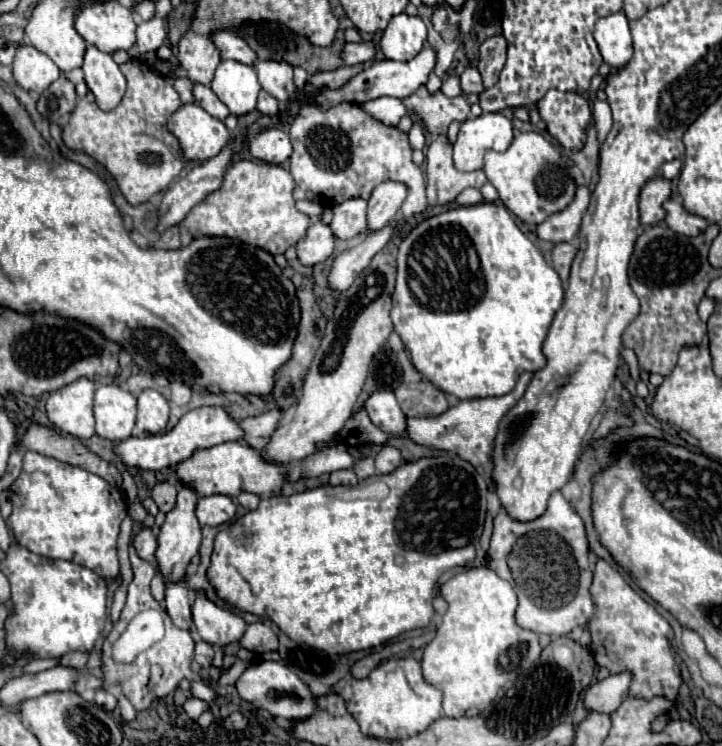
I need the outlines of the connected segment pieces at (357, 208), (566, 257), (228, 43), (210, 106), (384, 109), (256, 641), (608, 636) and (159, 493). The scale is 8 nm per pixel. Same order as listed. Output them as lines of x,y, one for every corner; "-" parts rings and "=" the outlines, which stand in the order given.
352,198
348,202
336,204
330,230
340,240
352,240
366,228
366,200
=
560,242
554,246
552,250
552,268
558,272
558,276
566,282
568,276
570,276
570,266
572,266
572,260
576,256
576,246
568,244
568,242
=
216,32
212,34
212,40
216,44
216,48
222,54
222,60
236,60
236,62
244,62
248,66
254,66
258,56
256,52
238,36
230,34
230,32
=
194,84
192,94
194,94
196,102
198,102
198,104
208,112
208,114
212,114
214,118
224,120
224,118
230,114
230,110
228,110
220,100
218,100
218,96
212,92
212,88
210,88
210,86
=
376,98
374,104
364,104
364,110
388,126
396,126
400,118
408,114
400,98
=
264,622
248,624
240,644
246,650
258,652
258,654
264,654
264,652
270,652
270,650
278,650
278,638
276,638
274,630
270,628
270,624
264,624
=
602,558
596,560
590,594
596,604
594,616
588,624
596,664
606,666
610,674
630,670
634,674
630,696
652,698
658,694
676,700
682,678
680,666
676,662
676,652
672,648
674,630
668,620
650,602
636,594
632,586
622,578
622,574
=
158,482
154,488
152,488
152,500
156,502
156,506
160,508
160,512
170,512
176,504
176,494
178,494
178,488
170,482

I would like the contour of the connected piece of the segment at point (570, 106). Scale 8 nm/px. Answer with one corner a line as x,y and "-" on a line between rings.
548,90
548,94
538,102
538,112
546,130
562,144
562,148
574,152
584,148
592,110
582,94

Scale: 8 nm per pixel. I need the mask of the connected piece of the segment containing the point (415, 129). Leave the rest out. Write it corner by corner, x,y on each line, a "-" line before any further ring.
414,122
414,126
412,126
412,130
408,132
408,138
410,138
410,146
414,148
414,150
420,150
420,148
424,148
424,126
420,124
420,122

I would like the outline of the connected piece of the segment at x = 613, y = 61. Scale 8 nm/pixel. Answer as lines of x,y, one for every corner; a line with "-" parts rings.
624,12
600,18
596,22
594,38
598,42
604,62
612,68
624,66
632,58
632,34

